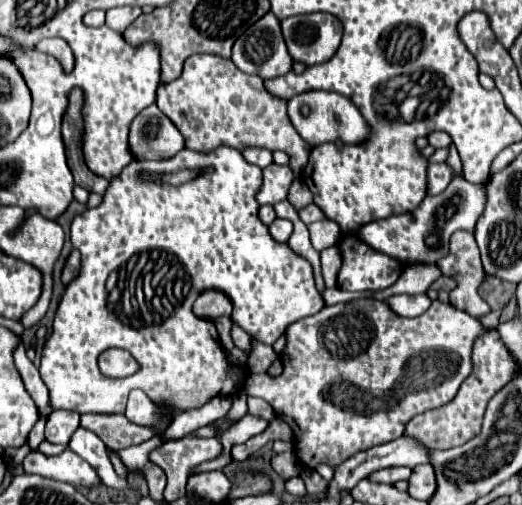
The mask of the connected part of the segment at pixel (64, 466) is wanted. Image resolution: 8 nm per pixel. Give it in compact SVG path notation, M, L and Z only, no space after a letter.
M65 448L59 456L47 456L39 450L31 450L23 460L23 470L25 474L39 474L77 488L91 488L101 484L97 470L91 464L85 464L85 460L81 460L81 456L69 448Z

